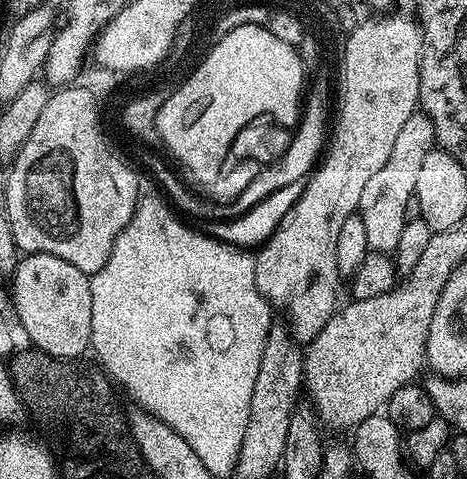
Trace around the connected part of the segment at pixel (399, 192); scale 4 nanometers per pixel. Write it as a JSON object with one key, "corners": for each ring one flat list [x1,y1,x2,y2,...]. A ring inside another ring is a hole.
{"corners":[[417,110,397,130,397,138,393,142,393,150,389,158,373,178,369,178,361,193,358,215,361,222,365,222,365,235,369,237,369,249,372,252,391,254,396,251,401,239,401,232,405,229,409,219,407,207,412,207,413,197,417,190,417,178,421,171,421,161,425,154,436,147,435,127,433,122,421,110]]}

